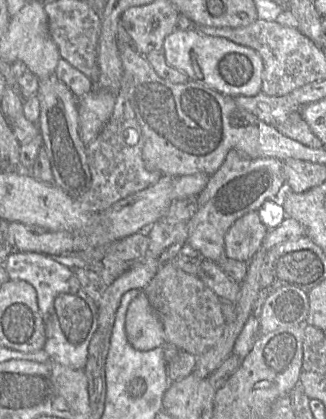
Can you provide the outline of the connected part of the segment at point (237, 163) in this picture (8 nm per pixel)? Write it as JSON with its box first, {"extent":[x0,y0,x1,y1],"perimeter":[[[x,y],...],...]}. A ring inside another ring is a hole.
{"extent":[186,149,285,263],"perimeter":[[[231,149],[220,168],[209,177],[207,185],[197,195],[197,210],[187,222],[186,242],[198,251],[203,259],[218,263],[224,256],[224,236],[233,222],[248,212],[257,211],[267,200],[280,199],[285,190],[281,160],[272,157],[250,159]]]}

